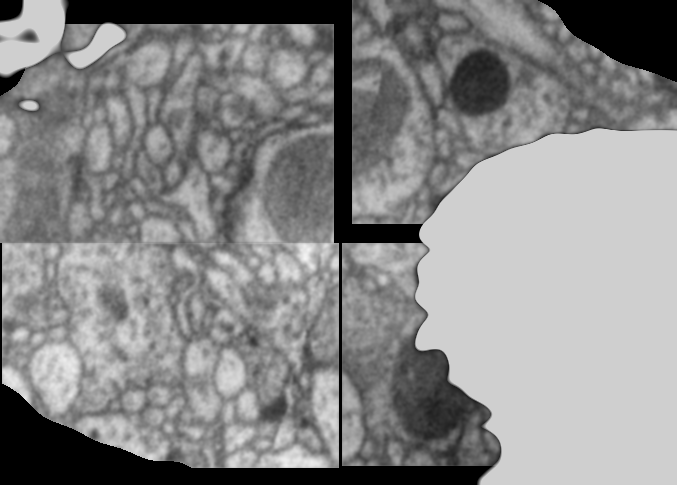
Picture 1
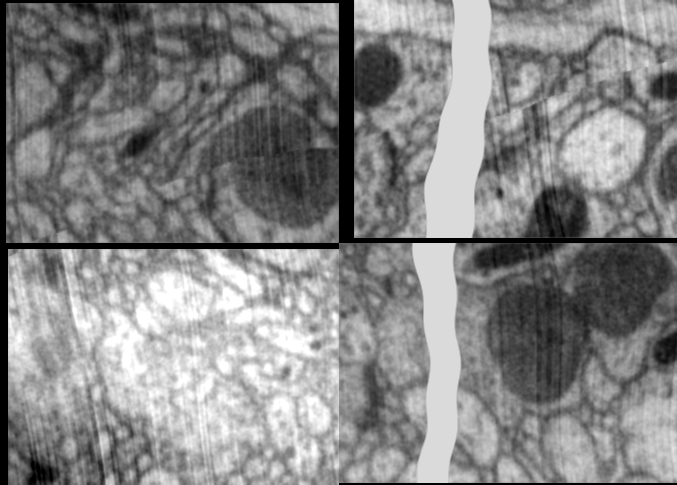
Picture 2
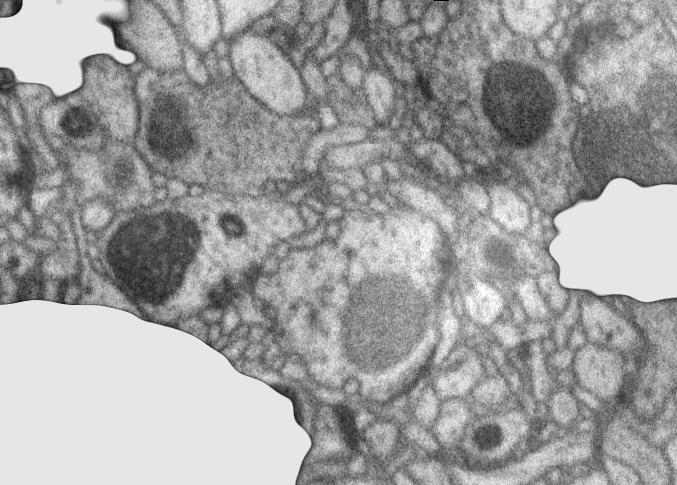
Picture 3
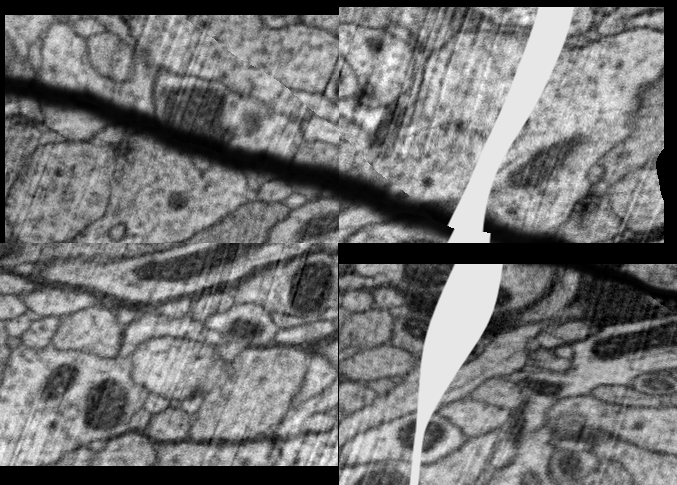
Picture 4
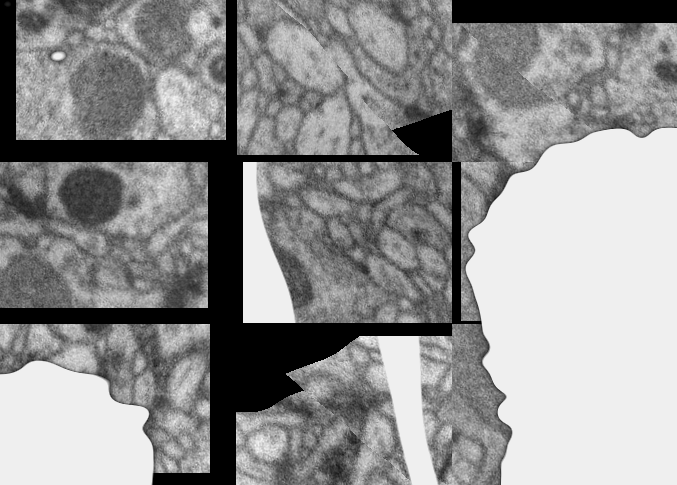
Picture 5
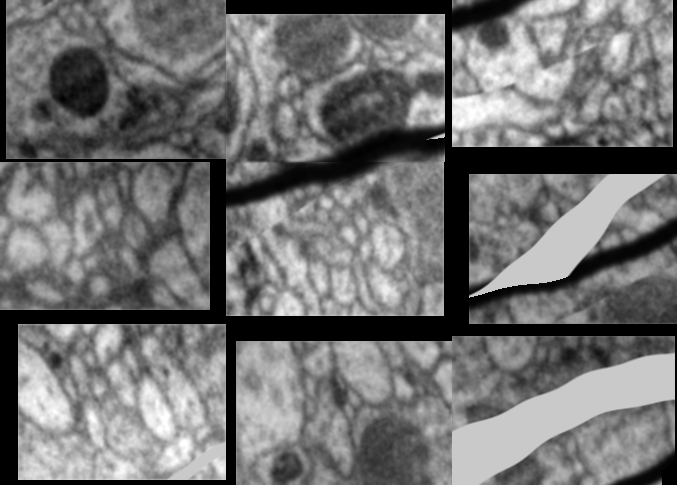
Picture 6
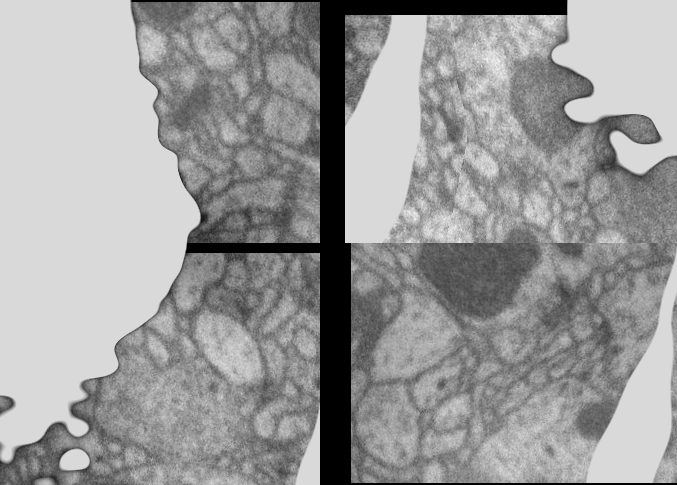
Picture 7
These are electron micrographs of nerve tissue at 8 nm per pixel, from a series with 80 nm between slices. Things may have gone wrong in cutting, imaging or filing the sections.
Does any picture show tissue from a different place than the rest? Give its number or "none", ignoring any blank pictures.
4

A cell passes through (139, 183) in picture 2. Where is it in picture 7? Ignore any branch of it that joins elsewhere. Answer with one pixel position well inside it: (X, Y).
(144, 44)

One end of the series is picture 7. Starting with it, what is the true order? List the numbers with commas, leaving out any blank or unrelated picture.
7, 3, 5, 6, 1, 2

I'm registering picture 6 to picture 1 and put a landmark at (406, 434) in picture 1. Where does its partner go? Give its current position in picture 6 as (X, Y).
(397, 406)

